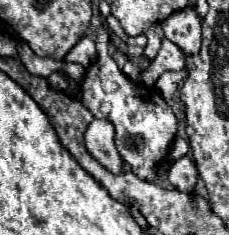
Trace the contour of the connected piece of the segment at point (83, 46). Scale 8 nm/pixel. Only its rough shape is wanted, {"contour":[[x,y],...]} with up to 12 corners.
{"contour":[[83,36],[65,56],[85,68],[97,58],[95,42]]}

